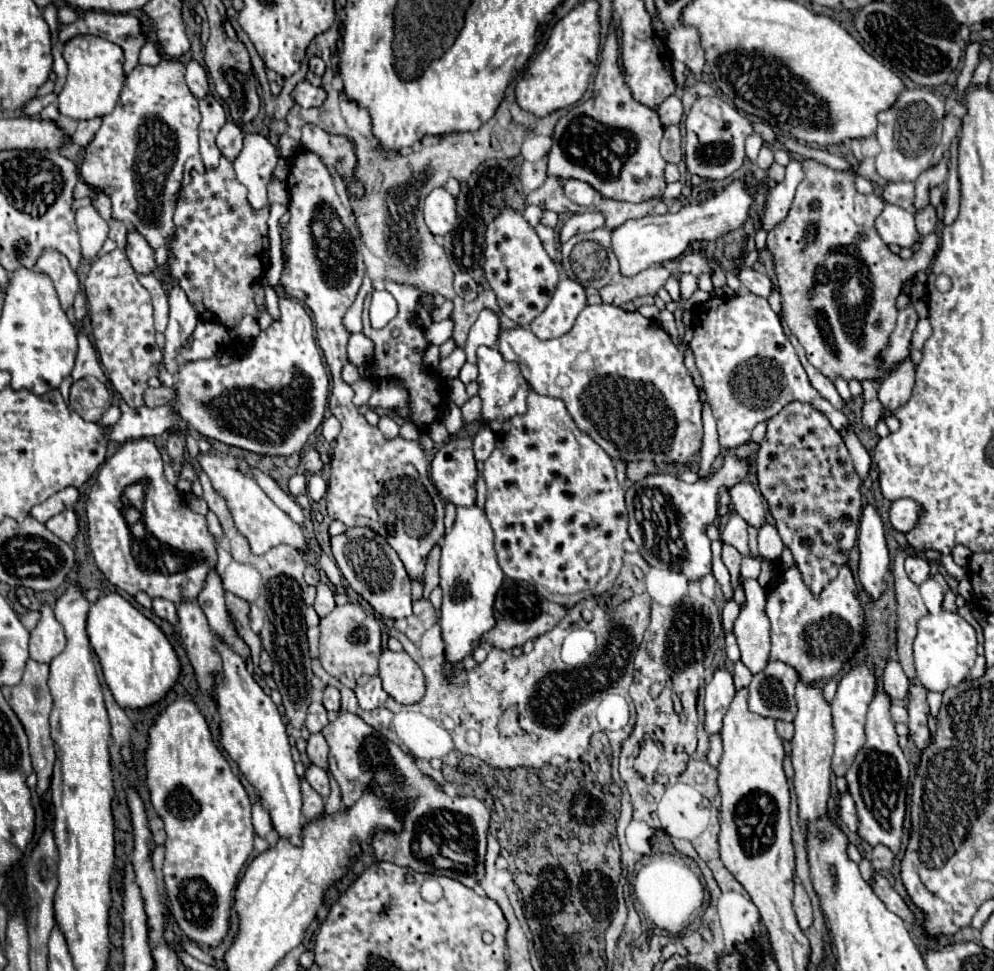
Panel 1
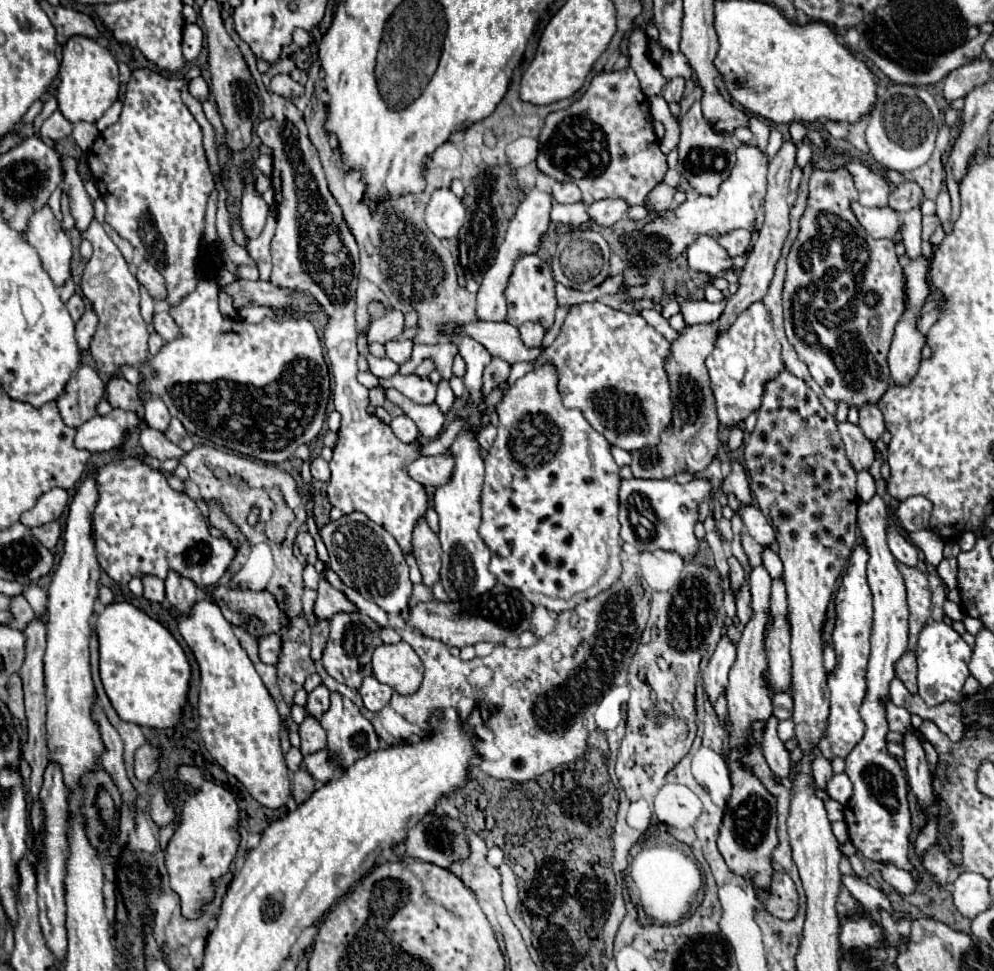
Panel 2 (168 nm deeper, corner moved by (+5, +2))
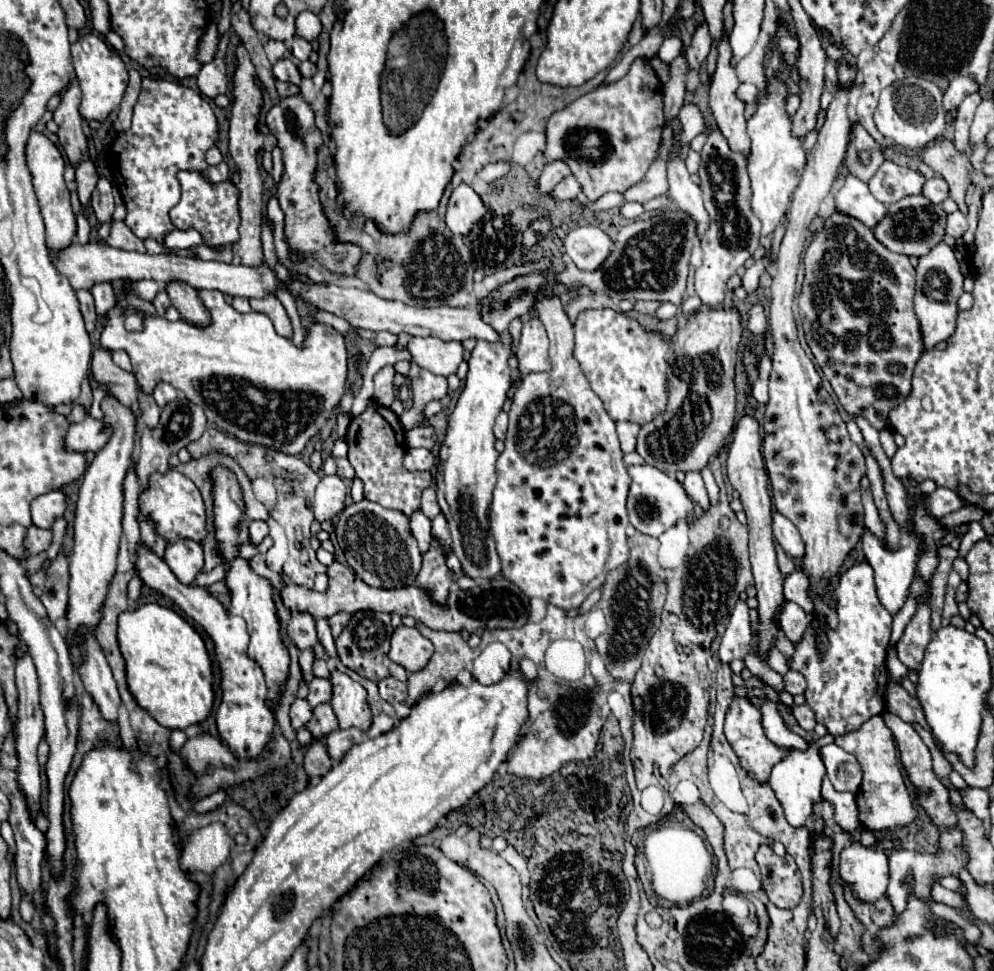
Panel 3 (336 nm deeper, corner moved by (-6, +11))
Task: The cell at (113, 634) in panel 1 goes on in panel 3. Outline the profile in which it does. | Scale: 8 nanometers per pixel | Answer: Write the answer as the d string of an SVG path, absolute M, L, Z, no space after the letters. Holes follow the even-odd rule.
M158 603L126 611L118 619L118 643L126 659L130 693L160 725L186 729L202 723L216 699L212 659L202 635L176 611Z

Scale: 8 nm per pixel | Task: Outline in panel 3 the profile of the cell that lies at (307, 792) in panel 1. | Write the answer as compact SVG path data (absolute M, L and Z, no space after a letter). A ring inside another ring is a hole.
M314 739L312 745L308 747L306 755L304 755L304 769L310 777L322 777L330 771L332 767L332 759L328 755L328 749L324 745L324 741Z

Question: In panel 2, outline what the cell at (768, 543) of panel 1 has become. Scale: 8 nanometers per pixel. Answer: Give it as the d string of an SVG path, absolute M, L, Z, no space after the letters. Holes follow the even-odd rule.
M765 546L763 552L761 552L761 558L763 558L763 566L767 568L767 572L769 572L773 578L781 578L781 574L783 574L783 564L781 564L777 552L773 552L769 546Z

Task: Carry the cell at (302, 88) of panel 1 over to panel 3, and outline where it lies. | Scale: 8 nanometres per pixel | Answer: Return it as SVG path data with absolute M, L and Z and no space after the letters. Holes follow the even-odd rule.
M280 59L278 63L274 63L274 65L272 65L272 73L274 73L276 79L280 79L280 81L290 81L290 83L294 83L294 85L300 85L300 79L302 79L298 67L296 67L290 59Z

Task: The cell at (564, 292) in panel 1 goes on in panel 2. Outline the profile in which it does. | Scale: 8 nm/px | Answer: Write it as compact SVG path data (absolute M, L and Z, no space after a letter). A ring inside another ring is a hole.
M525 322L519 326L519 332L527 346L541 346L545 336L545 328L539 322Z

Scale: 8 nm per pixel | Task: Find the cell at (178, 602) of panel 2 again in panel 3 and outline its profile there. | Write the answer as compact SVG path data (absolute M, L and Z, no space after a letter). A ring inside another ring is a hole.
M178 539L172 545L166 545L164 561L168 563L168 567L180 583L190 585L204 565L202 545L192 539Z

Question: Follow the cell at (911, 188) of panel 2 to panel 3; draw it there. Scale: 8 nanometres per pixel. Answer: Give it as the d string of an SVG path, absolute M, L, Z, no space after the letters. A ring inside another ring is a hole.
M942 177L928 179L924 185L924 197L928 197L932 203L942 203L948 199L948 183Z

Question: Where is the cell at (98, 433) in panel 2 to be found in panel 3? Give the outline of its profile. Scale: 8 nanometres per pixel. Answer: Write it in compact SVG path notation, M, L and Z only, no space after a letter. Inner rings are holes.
M90 415L76 425L70 425L64 435L64 449L76 453L96 453L104 447L104 433L100 433L100 421Z

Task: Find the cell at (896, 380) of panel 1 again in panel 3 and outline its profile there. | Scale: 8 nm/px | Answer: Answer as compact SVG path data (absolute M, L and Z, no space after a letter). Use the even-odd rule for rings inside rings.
M940 243L936 245L928 255L920 257L920 263L916 267L916 297L914 297L914 309L918 315L918 321L922 325L924 333L924 347L932 349L936 343L948 339L956 329L956 317L958 317L958 299L964 293L962 289L964 275L960 271L960 263L954 255L954 251Z

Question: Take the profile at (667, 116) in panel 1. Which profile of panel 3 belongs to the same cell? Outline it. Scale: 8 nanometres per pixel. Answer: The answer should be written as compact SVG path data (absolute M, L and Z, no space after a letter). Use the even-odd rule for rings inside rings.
M700 23L692 35L692 43L686 49L686 59L690 69L700 69L702 63L706 61L708 53L710 53L710 45L712 45L712 37L708 33L708 25Z

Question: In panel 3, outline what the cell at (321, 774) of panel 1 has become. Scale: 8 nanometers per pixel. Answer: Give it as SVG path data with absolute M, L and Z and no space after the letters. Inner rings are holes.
M336 729L326 737L326 745L328 745L328 753L332 753L334 761L340 761L344 757L344 753L356 745L358 741L364 741L366 735L362 733L362 729Z

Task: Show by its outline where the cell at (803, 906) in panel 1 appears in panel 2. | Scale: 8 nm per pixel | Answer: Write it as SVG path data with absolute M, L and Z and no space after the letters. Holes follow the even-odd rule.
M775 872L769 892L755 890L755 894L761 900L763 908L781 920L793 920L799 910L799 894L789 874Z

